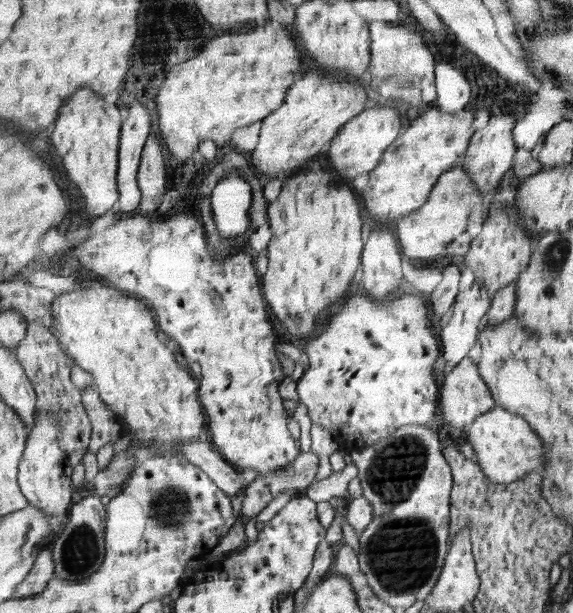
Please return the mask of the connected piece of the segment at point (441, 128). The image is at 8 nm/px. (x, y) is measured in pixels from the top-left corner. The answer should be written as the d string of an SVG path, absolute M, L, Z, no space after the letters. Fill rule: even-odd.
M438 106L429 108L421 115L412 116L409 127L404 128L398 140L386 150L378 167L371 171L369 182L359 191L366 202L366 209L370 216L380 224L393 224L398 217L406 217L426 205L441 175L452 170L455 163L462 160L469 150L470 140L476 134L475 120L474 113L466 108L450 114Z

